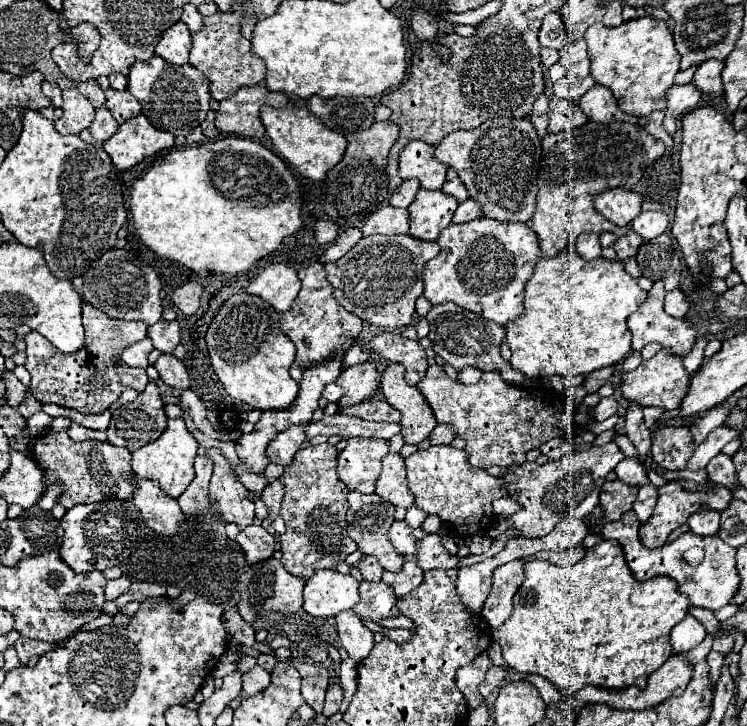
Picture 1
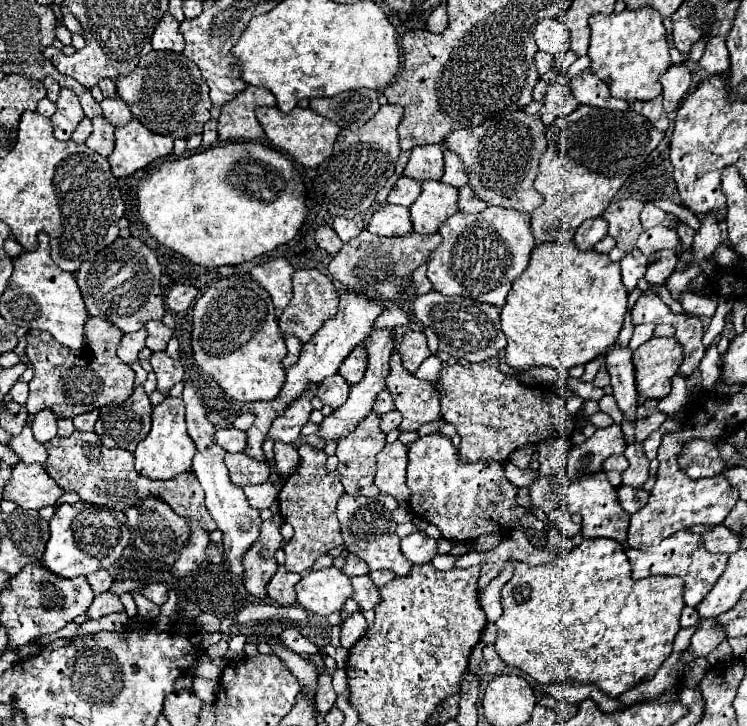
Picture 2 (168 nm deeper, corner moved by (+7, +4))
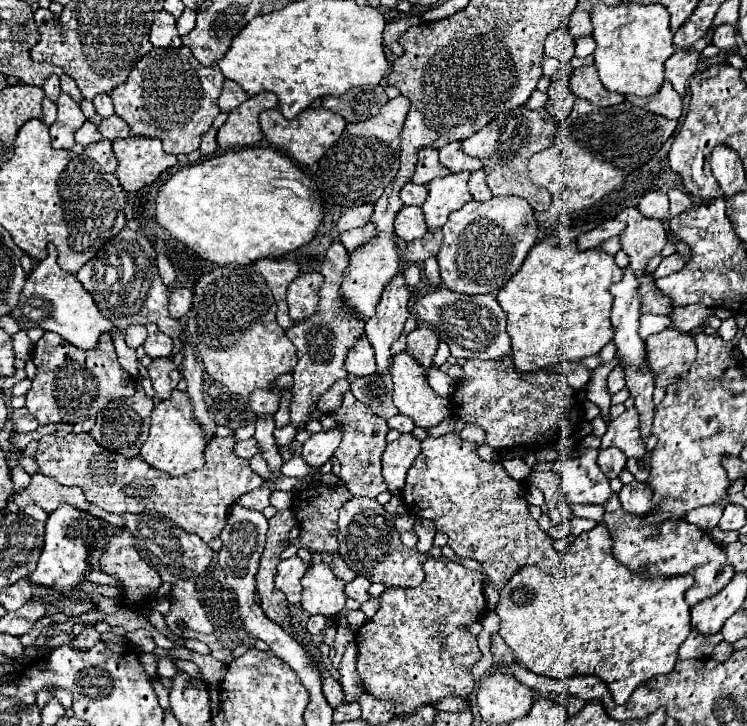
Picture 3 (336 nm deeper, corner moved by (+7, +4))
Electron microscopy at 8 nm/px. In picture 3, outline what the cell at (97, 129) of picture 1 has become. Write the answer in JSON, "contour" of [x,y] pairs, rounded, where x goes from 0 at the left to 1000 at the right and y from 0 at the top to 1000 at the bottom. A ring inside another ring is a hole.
{"contour":[[[134,194],[134,197],[123,197],[123,202],[115,202],[112,208],[123,222],[129,222],[139,236],[145,238],[155,238],[158,222],[150,211],[150,197],[147,194]]]}

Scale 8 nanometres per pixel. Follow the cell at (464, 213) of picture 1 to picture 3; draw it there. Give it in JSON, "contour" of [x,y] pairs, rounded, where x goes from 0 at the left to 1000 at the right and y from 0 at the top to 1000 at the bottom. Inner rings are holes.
{"contour":[[[640,233],[629,241],[629,266],[637,277],[648,277],[648,274],[656,274],[659,271],[659,263],[653,260],[651,255],[651,236],[648,233]]]}

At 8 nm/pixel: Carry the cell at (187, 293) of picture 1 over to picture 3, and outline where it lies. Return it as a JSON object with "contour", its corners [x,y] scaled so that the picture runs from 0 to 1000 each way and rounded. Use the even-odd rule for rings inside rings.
{"contour":[[[249,395],[233,398],[228,404],[228,437],[241,439],[257,423],[257,401]]]}

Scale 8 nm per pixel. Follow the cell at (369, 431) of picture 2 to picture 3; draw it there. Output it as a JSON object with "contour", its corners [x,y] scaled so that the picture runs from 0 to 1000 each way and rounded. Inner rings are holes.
{"contour":[[[469,539],[458,544],[455,563],[444,566],[450,577],[450,588],[458,591],[458,607],[447,624],[455,638],[455,660],[471,676],[471,682],[482,685],[503,685],[506,679],[517,676],[517,665],[511,660],[511,624],[517,618],[517,596],[519,585],[517,577],[509,577],[493,566]]]}

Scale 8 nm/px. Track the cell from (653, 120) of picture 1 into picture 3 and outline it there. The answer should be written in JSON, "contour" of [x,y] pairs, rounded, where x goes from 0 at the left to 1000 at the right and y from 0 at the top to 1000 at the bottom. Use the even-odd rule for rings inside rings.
{"contour":[[[889,112],[886,123],[878,131],[867,134],[865,147],[867,147],[867,153],[873,153],[878,158],[889,158],[894,164],[910,164],[916,142],[913,142],[913,134],[902,125],[900,114]]]}

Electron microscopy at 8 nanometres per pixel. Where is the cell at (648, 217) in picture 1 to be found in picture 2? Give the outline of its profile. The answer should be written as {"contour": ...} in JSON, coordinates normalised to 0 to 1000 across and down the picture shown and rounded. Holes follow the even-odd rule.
{"contour":[[[867,282],[867,285],[862,285],[862,291],[857,296],[857,307],[859,307],[862,315],[870,315],[870,313],[884,310],[889,304],[889,299],[892,299],[892,293],[886,288],[881,288],[876,282]]]}

